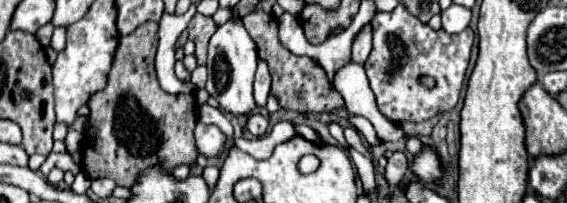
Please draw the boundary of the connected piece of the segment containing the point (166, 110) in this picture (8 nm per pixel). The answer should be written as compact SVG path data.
M148 21L142 23L136 31L130 35L120 37L112 71L108 75L108 85L96 93L90 95L88 99L88 131L84 131L84 149L82 149L82 171L90 179L98 177L110 177L118 185L128 187L136 179L136 173L148 165L164 165L166 171L172 171L180 163L194 165L196 161L196 145L194 145L194 125L198 121L198 107L194 101L192 93L180 93L180 95L170 95L166 93L156 77L154 69L154 55L158 49L158 23Z

